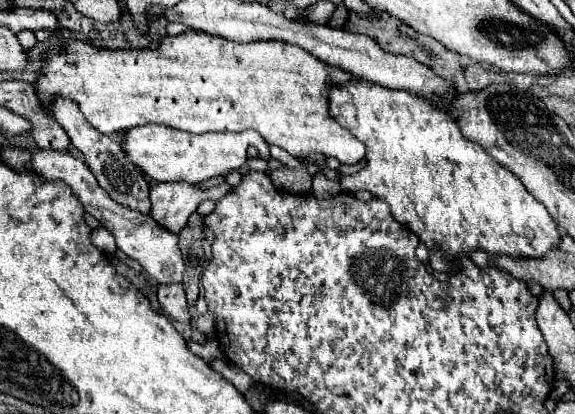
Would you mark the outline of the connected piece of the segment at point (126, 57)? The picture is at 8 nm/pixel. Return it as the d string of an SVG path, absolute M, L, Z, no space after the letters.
M184 32L164 38L154 48L137 50L104 49L79 40L65 40L62 46L46 52L42 72L44 76L36 82L42 106L48 110L48 102L56 96L72 98L80 106L84 118L102 134L144 124L162 124L190 134L242 132L252 128L260 132L268 144L276 144L296 158L320 152L338 158L342 164L356 164L366 154L366 144L328 114L332 86L350 82L354 74L330 66L308 50L286 42L240 44L204 32Z

